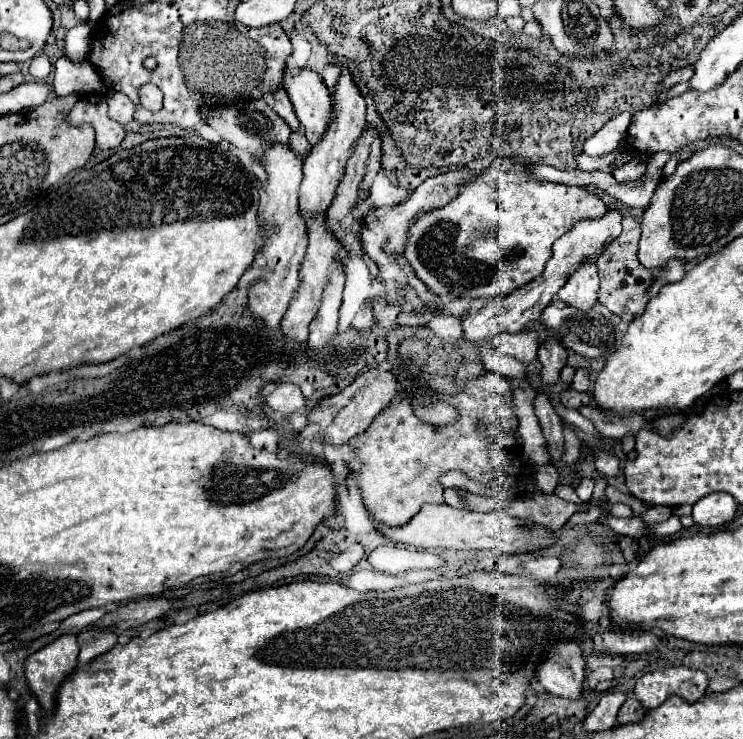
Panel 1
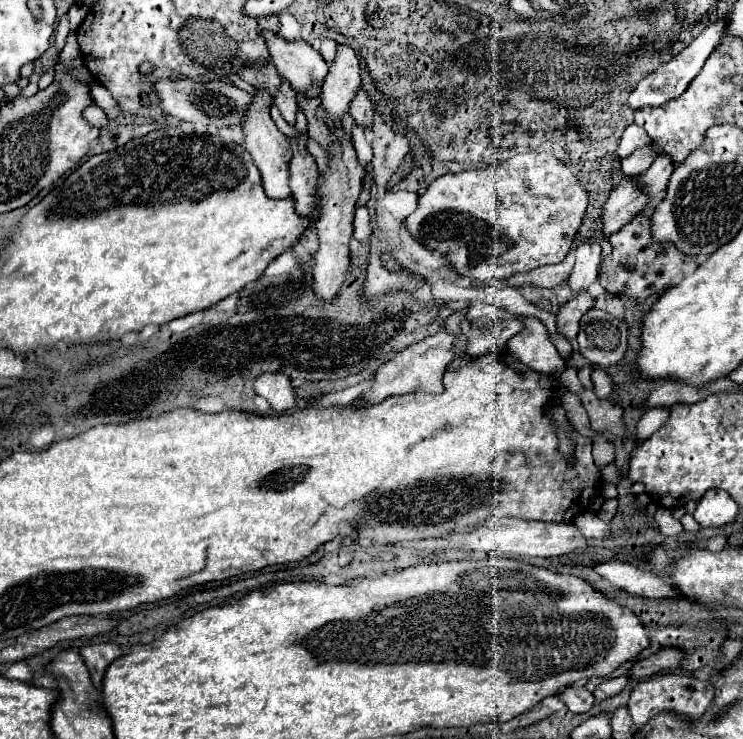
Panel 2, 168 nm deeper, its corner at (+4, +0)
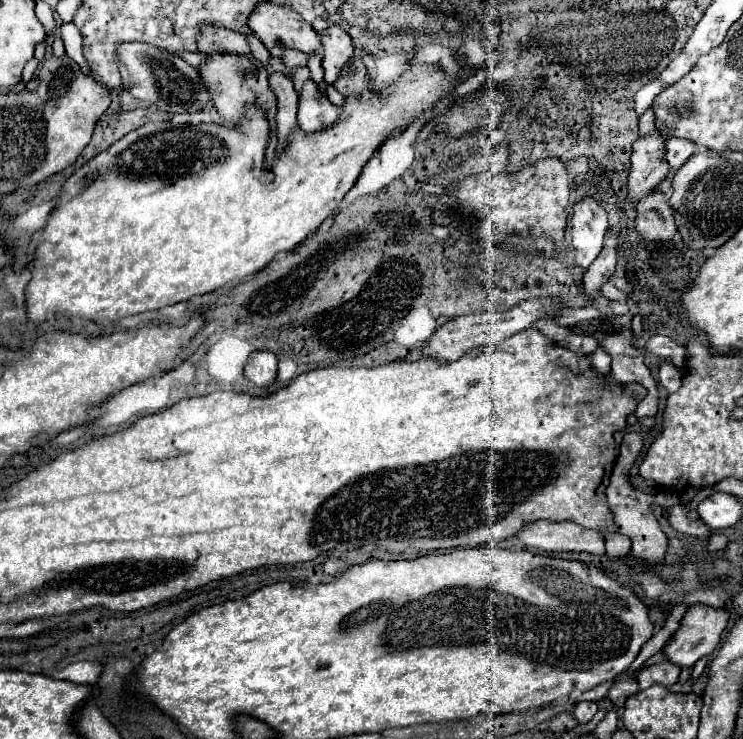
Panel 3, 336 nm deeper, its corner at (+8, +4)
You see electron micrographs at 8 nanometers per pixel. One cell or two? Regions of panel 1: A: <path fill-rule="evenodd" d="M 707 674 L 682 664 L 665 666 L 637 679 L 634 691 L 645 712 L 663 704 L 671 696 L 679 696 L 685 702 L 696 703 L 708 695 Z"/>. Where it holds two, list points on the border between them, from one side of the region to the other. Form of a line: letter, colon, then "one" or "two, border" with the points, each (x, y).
A: one

